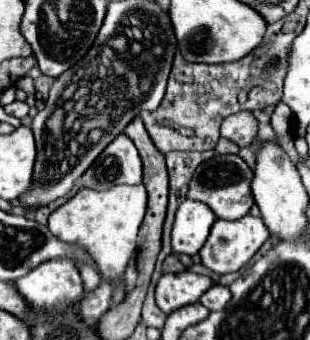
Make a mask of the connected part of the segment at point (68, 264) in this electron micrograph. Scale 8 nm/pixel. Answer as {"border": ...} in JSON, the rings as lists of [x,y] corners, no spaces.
{"border":[[[54,258],[54,260],[42,262],[34,270],[30,270],[26,276],[18,278],[16,288],[26,298],[26,302],[34,310],[34,314],[42,314],[42,312],[48,312],[48,310],[64,312],[66,306],[76,304],[82,298],[82,290],[84,290],[80,272],[78,272],[76,264],[68,258]]]}

